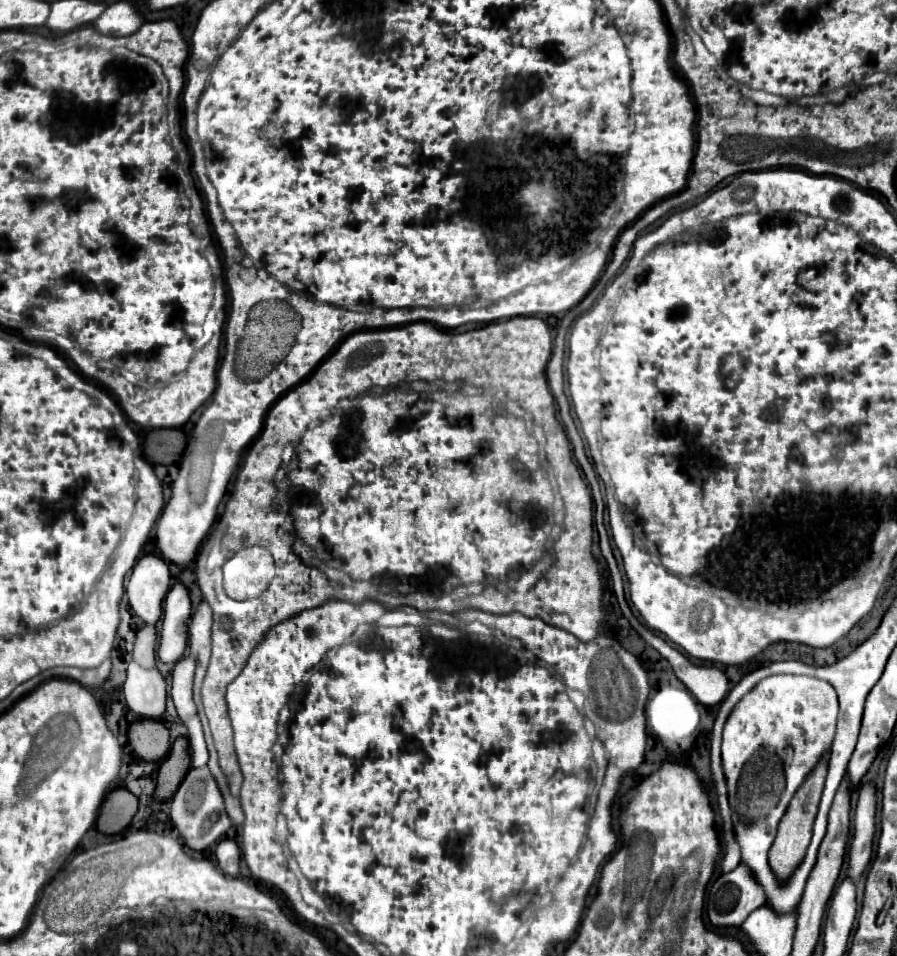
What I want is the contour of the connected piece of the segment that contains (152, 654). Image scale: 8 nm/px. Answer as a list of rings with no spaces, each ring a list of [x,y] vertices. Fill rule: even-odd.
[[[146,624],[136,632],[134,660],[144,668],[152,668],[156,662],[156,628]]]

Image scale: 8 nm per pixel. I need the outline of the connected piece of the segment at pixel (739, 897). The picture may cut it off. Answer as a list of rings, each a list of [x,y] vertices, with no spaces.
[[[746,864],[722,874],[710,888],[706,914],[714,926],[740,926],[752,910],[766,902],[764,888]]]

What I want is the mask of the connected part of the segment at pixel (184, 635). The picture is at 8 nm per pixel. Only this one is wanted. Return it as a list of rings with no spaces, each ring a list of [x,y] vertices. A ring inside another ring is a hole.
[[[176,582],[164,600],[162,632],[158,644],[158,658],[162,662],[174,664],[184,654],[188,642],[190,614],[192,614],[192,602],[188,586]]]

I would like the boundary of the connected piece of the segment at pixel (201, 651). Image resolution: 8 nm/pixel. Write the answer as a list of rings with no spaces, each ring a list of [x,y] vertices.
[[[202,600],[190,622],[190,654],[196,658],[196,676],[194,676],[194,702],[202,716],[204,706],[200,698],[202,678],[210,660],[210,628],[212,628],[212,608],[206,600]]]

